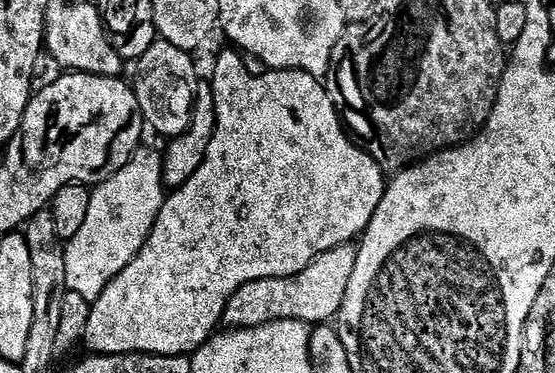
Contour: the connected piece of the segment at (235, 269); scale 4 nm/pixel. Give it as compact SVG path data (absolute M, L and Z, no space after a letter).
M226 47L226 50L214 61L212 84L216 123L214 134L208 143L208 155L204 155L200 171L196 171L196 175L192 175L188 183L184 183L167 196L144 247L140 247L132 263L128 263L128 267L124 267L124 271L120 271L120 275L116 275L116 279L112 279L112 283L108 283L108 287L104 287L104 291L92 302L84 338L85 348L90 348L91 354L155 353L165 357L192 355L200 346L205 345L222 325L222 316L228 299L232 299L232 295L240 287L260 279L291 277L304 271L304 267L308 267L308 263L324 255L324 251L332 251L332 247L348 245L355 239L361 238L370 226L376 207L380 207L380 199L386 193L388 184L384 170L361 144L355 143L348 136L331 90L329 88L326 90L319 78L299 69L271 69L262 75L252 75L246 70L243 54Z

